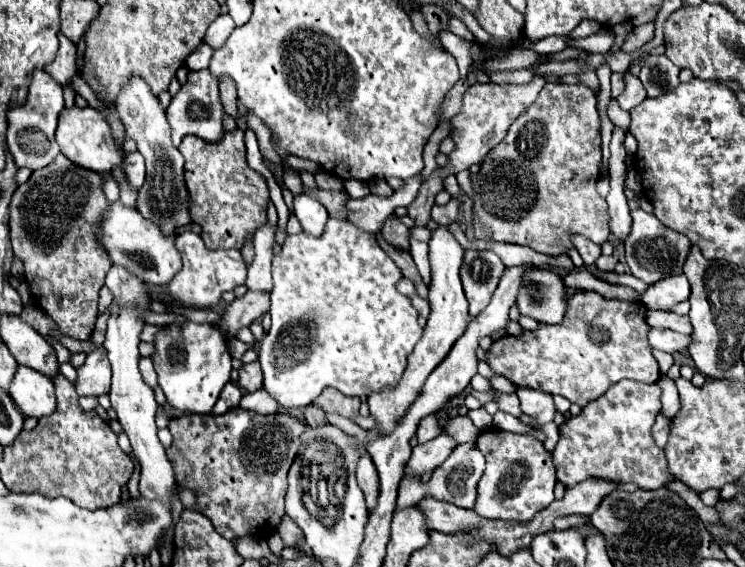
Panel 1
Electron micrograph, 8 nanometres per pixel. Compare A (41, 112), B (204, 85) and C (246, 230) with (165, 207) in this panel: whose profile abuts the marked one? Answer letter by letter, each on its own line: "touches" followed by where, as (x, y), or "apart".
A: apart
B: touches (170, 130)
C: touches (186, 184)

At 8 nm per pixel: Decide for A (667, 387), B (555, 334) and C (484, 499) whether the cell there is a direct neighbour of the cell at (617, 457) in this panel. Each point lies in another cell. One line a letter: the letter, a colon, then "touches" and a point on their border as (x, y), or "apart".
A: touches (661, 396)
B: touches (616, 383)
C: touches (554, 466)

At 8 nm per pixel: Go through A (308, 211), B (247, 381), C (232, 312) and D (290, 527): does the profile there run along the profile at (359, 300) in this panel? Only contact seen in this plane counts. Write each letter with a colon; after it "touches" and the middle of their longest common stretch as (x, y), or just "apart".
A: touches (316, 235)
B: touches (261, 371)
C: touches (270, 301)
D: apart

